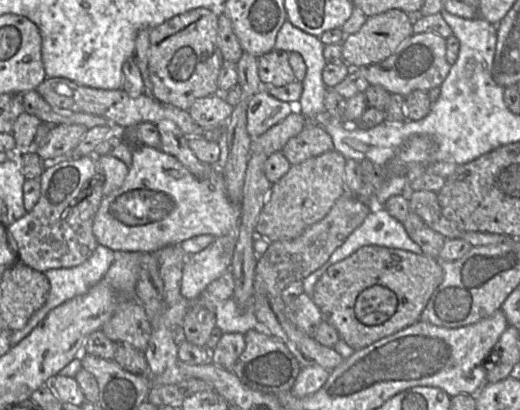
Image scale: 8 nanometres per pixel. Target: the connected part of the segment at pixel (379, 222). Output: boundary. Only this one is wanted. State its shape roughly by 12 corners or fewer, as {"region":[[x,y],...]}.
{"region":[[382,207],[373,208],[316,271],[302,280],[312,296],[333,264],[367,245],[423,253],[404,226]]}

